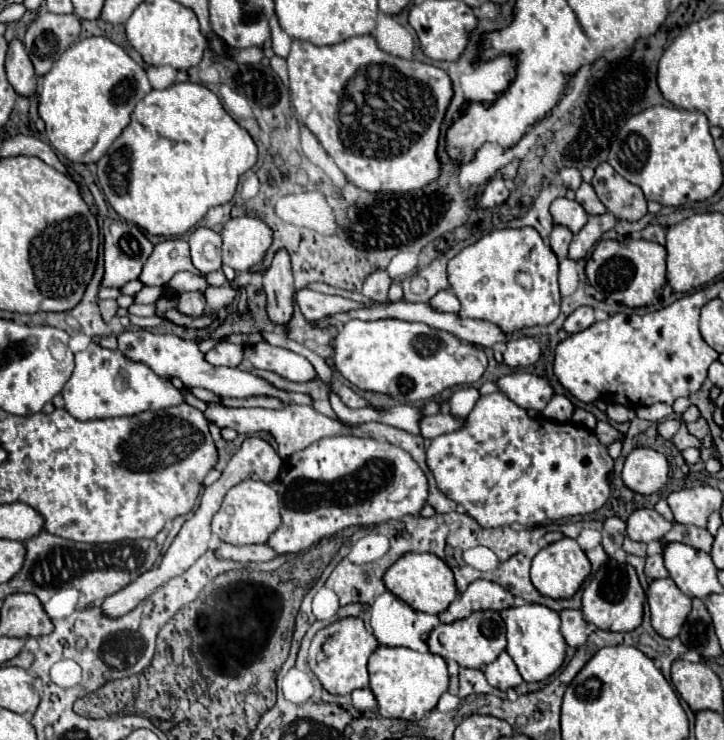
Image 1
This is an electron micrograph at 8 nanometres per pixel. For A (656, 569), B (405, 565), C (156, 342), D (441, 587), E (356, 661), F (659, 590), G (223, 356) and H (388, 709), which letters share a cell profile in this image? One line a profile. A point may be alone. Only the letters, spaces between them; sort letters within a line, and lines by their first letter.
A
B D
C
E
F
G
H

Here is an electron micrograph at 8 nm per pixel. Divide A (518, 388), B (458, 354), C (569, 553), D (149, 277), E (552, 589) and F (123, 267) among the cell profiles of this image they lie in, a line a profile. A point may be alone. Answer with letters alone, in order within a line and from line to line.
A
B
C E
D
F

